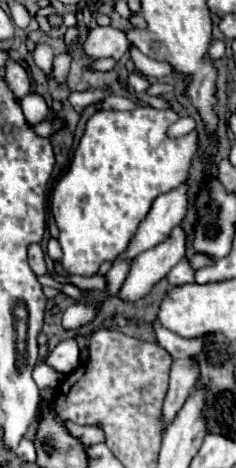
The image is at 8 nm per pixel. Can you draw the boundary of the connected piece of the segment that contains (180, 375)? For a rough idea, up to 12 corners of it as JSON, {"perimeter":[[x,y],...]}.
{"perimeter":[[153,323],[156,341],[172,357],[166,425],[196,385],[192,355],[214,335],[184,339]]}

